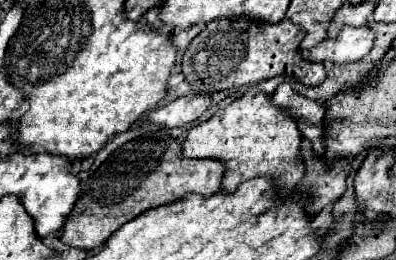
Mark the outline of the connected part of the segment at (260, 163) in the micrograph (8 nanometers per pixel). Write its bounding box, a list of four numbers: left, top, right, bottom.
[182,86,306,192]

